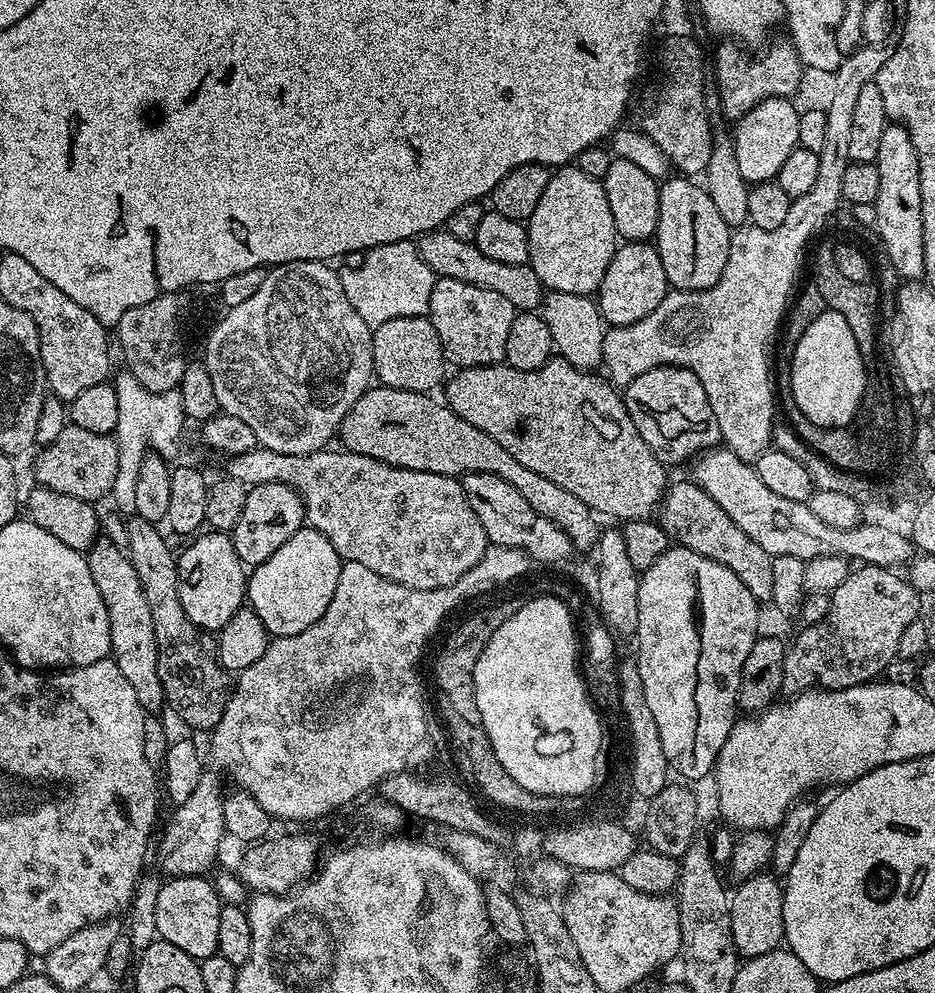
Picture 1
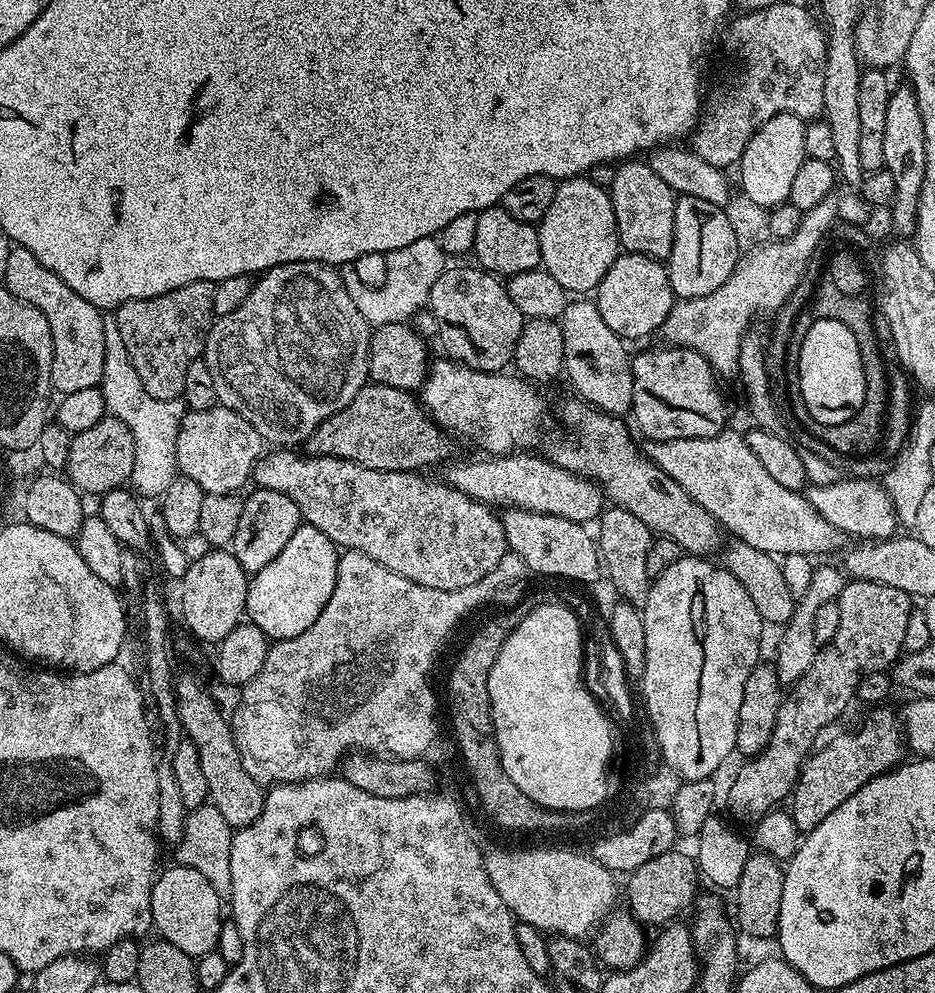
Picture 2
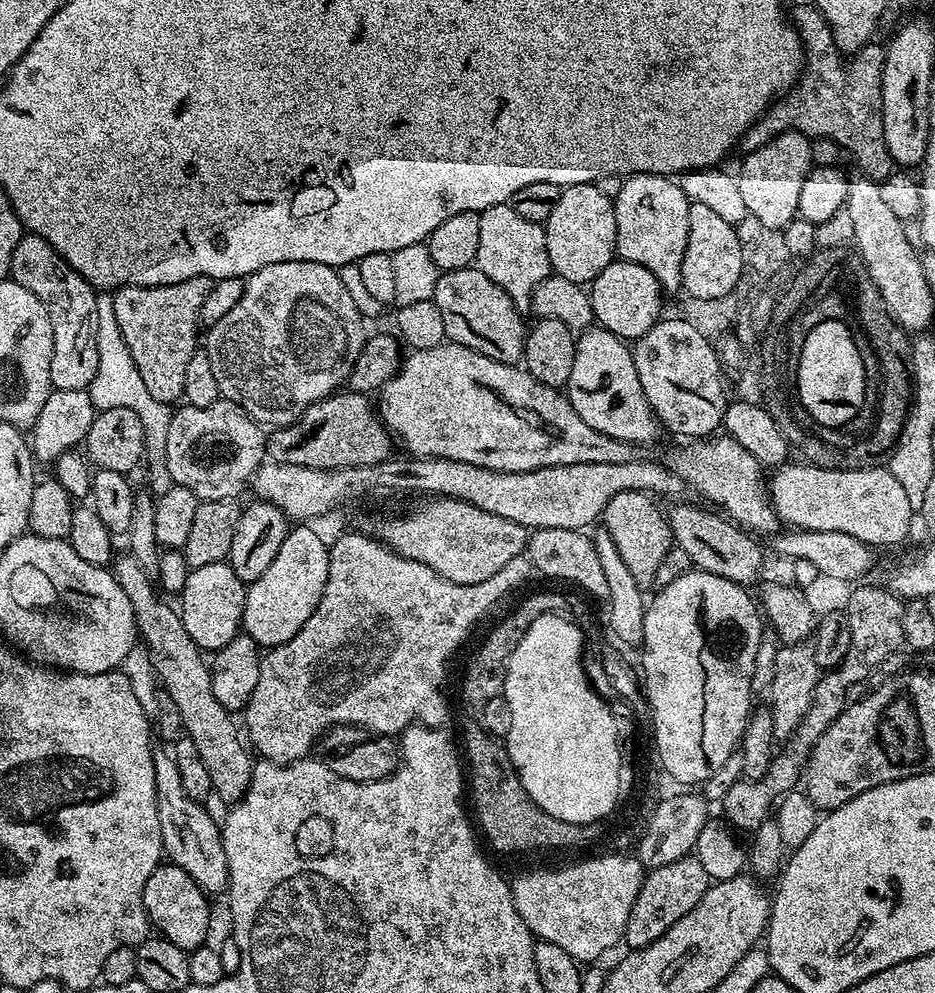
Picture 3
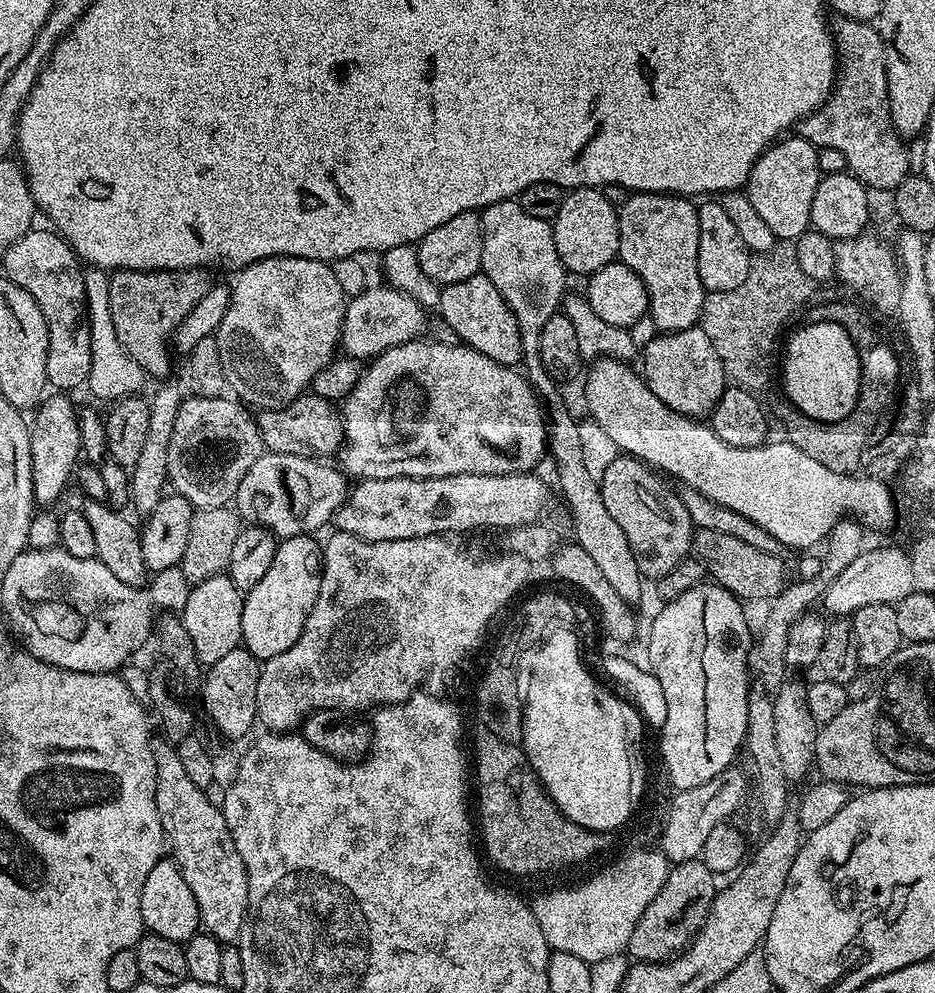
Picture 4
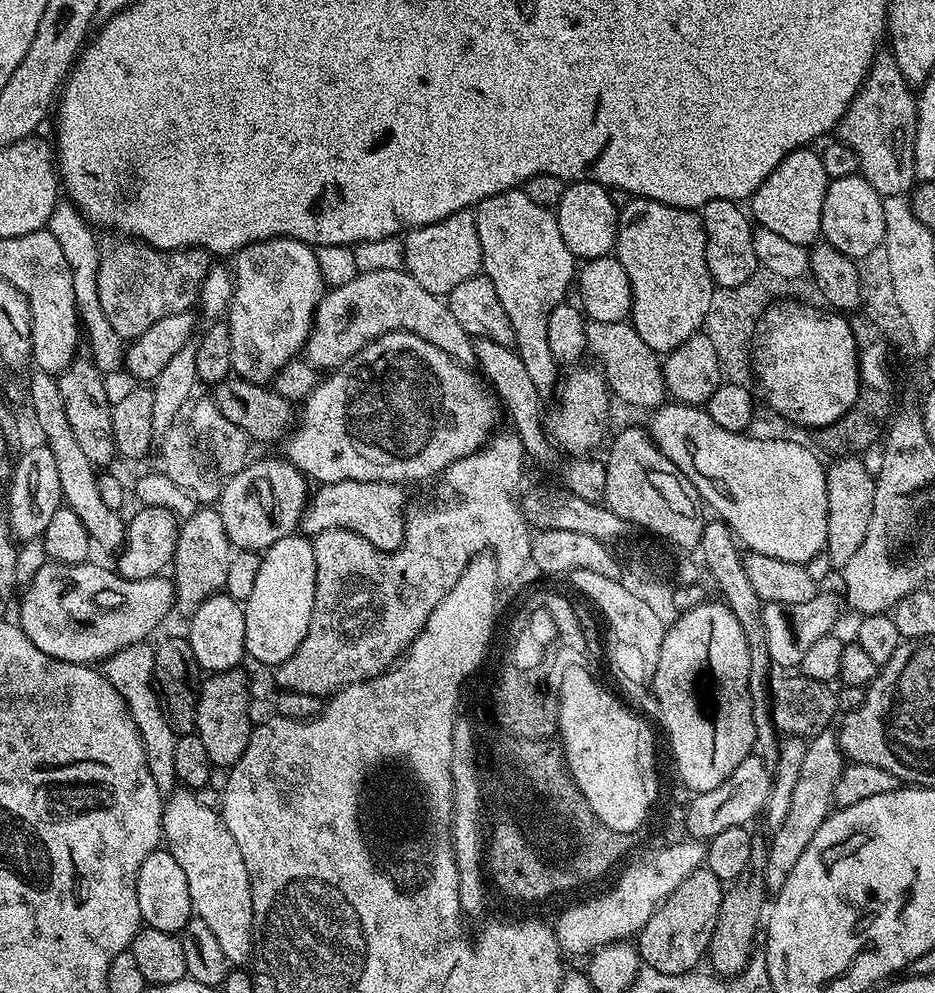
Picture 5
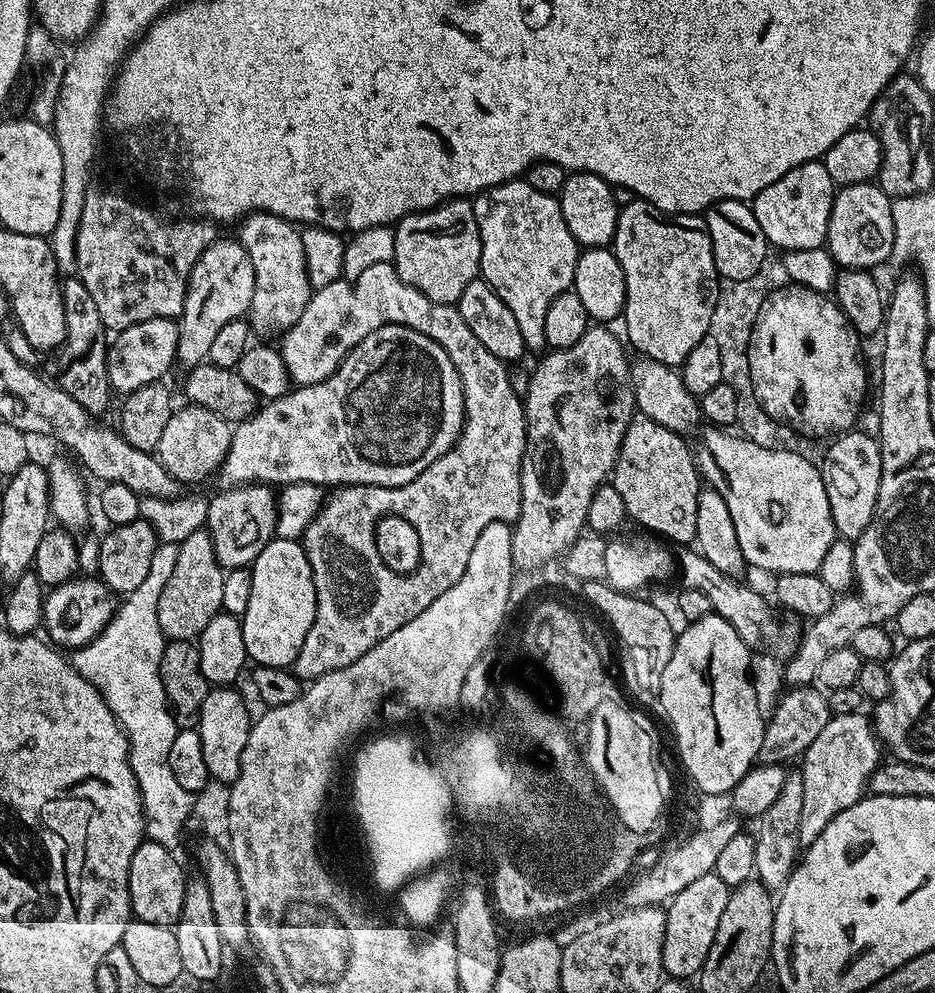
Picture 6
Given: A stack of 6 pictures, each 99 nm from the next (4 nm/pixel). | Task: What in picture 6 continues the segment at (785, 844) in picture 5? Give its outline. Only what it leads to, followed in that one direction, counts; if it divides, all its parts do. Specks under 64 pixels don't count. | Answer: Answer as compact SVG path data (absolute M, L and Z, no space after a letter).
M854 712L845 716L833 715L818 738L810 743L799 761L798 775L802 782L802 822L798 824L801 845L813 844L826 830L828 823L842 810L865 799L868 779L882 763L882 745L876 739L871 719Z

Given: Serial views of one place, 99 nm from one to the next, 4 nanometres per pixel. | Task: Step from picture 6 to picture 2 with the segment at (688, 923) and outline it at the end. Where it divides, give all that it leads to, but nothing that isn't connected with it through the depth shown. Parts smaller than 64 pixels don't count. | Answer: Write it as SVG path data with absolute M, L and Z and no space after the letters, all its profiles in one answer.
M673 850L658 854L658 858L650 858L650 862L642 862L638 870L627 873L628 904L627 911L639 920L641 925L660 924L667 926L677 919L679 912L693 907L697 899L696 878L698 880L697 861L684 852Z

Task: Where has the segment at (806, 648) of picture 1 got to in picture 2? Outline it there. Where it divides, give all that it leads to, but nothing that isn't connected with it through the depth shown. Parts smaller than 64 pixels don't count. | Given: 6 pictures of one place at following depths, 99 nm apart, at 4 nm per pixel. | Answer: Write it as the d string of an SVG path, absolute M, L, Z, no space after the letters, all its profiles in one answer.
M849 579L844 585L842 594L836 597L835 601L839 611L838 634L834 634L829 644L823 645L817 651L814 662L810 662L810 668L806 670L806 674L802 674L802 678L787 689L786 695L778 706L774 734L770 734L770 742L766 750L759 756L744 762L728 788L729 813L727 812L727 815L733 821L745 820L748 826L752 826L767 812L779 809L783 805L780 803L783 800L785 803L791 797L792 789L796 786L796 779L800 776L800 769L804 767L805 760L808 759L817 743L816 735L823 728L830 727L847 710L848 703L853 703L856 687L865 676L875 671L891 669L904 652L906 622L910 622L910 614L914 611L912 596L898 590L898 586Z

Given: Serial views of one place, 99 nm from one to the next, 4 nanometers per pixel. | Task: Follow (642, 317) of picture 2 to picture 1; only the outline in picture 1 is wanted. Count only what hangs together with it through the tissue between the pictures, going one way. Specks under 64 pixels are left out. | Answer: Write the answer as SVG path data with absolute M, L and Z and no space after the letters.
M621 243L614 258L610 258L610 266L606 266L606 274L600 283L600 315L608 326L626 326L630 322L638 322L638 318L646 318L646 314L652 313L669 291L666 270L662 270L662 258L655 243Z

